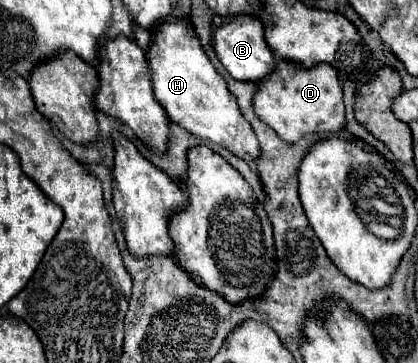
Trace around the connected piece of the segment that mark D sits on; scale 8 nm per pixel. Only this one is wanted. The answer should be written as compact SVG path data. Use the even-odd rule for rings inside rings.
M281 60L275 72L259 82L257 94L253 96L253 110L285 142L295 142L305 134L329 134L345 128L343 90L333 66L303 68L295 62Z

